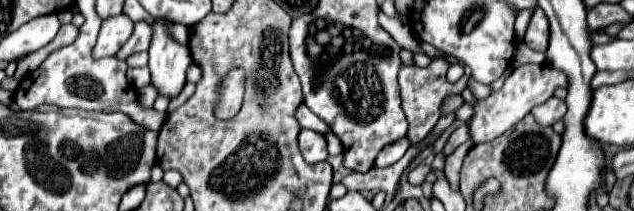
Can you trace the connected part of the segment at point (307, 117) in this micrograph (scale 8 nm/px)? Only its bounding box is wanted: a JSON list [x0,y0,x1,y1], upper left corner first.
[297,104,331,134]

